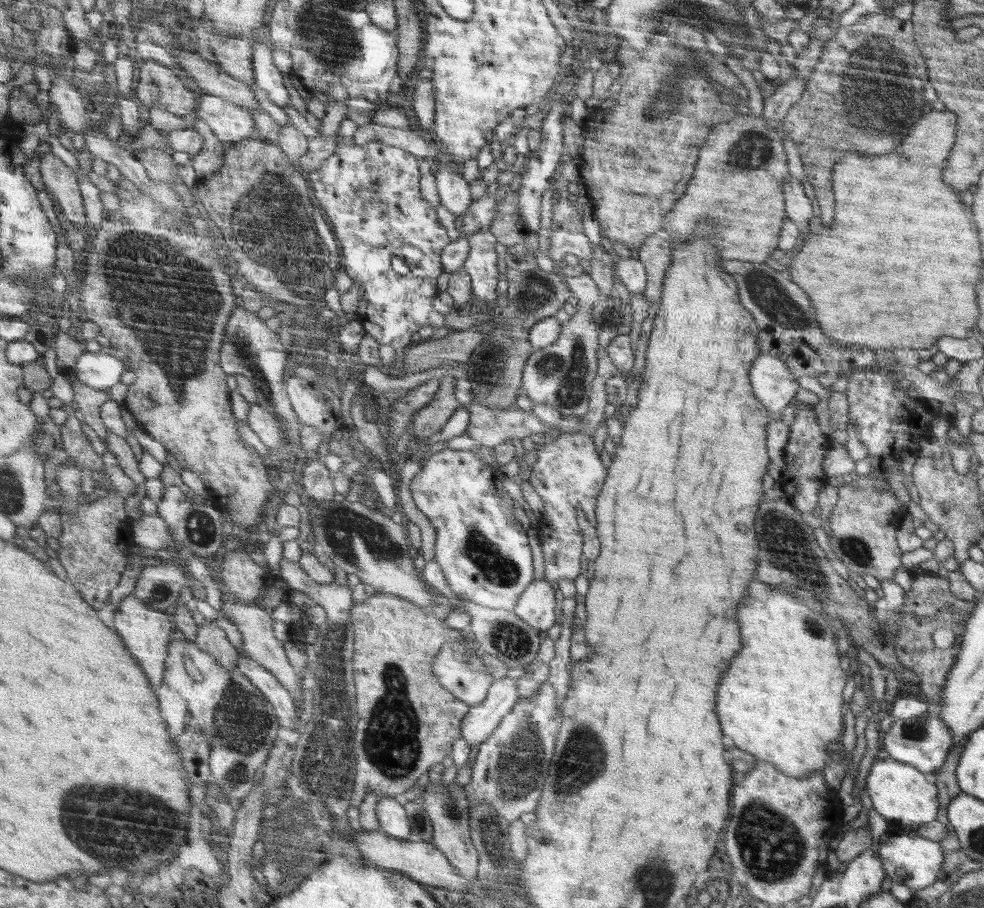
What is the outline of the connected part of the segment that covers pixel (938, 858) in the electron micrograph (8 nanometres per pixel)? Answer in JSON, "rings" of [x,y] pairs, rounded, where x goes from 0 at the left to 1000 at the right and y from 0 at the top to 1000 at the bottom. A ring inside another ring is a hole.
{"rings":[[[905,904],[893,930],[902,966],[929,981],[945,976],[951,969],[961,943],[953,927],[943,925],[931,916],[931,910],[917,910],[912,904]]]}

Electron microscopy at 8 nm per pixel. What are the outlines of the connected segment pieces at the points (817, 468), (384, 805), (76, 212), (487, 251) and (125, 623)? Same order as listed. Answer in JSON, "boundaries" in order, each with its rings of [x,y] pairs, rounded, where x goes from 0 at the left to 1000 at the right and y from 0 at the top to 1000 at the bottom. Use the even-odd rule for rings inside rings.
{"boundaries":[[[[811,449],[807,465],[802,469],[802,486],[798,493],[798,514],[790,531],[791,540],[809,561],[824,566],[831,559],[831,551],[835,551],[835,537],[846,532],[846,526],[836,521],[837,504],[848,491],[846,479],[835,476],[835,458],[831,458],[831,449]]],[[[386,878],[381,890],[385,912],[403,924],[413,924],[418,919],[414,896],[409,885],[399,878]]],[[[49,167],[41,172],[41,194],[63,235],[63,240],[75,248],[87,248],[87,235],[79,198],[61,173]]],[[[496,253],[486,254],[475,263],[478,274],[471,294],[479,306],[479,323],[486,330],[495,333],[499,339],[500,333],[504,333],[504,311],[506,311],[504,278],[502,278],[504,261]]],[[[130,655],[116,673],[116,694],[124,702],[128,714],[140,727],[141,732],[151,747],[152,758],[159,763],[163,753],[168,752],[168,725],[171,721],[171,700],[173,700],[173,687],[169,676],[159,674],[157,669],[149,666],[138,655]]]]}

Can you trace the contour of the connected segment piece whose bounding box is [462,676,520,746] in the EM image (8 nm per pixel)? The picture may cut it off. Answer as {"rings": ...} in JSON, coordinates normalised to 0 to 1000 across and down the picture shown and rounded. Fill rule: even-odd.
{"rings":[[[517,746],[502,749],[498,756],[498,771],[477,782],[470,792],[470,813],[478,822],[489,820],[504,804],[513,786],[516,786],[528,770],[524,749]]]}

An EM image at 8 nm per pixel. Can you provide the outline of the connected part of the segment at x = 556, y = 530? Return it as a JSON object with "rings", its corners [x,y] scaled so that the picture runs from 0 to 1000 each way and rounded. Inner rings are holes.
{"rings":[[[589,476],[571,477],[566,483],[561,485],[559,488],[552,489],[550,494],[545,497],[546,507],[540,511],[541,518],[538,526],[538,532],[541,537],[549,545],[553,555],[553,565],[551,573],[559,581],[559,586],[555,584],[553,590],[560,590],[560,595],[563,598],[563,606],[561,606],[561,619],[555,617],[555,640],[565,643],[570,638],[579,638],[584,640],[589,632],[589,615],[591,615],[591,588],[589,588],[588,577],[586,574],[586,559],[591,562],[596,567],[600,577],[606,581],[604,577],[604,562],[607,562],[606,546],[611,544],[612,533],[614,533],[614,526],[616,526],[616,518],[606,500],[606,493],[604,493],[604,487],[602,487],[603,480],[591,478]]]}

